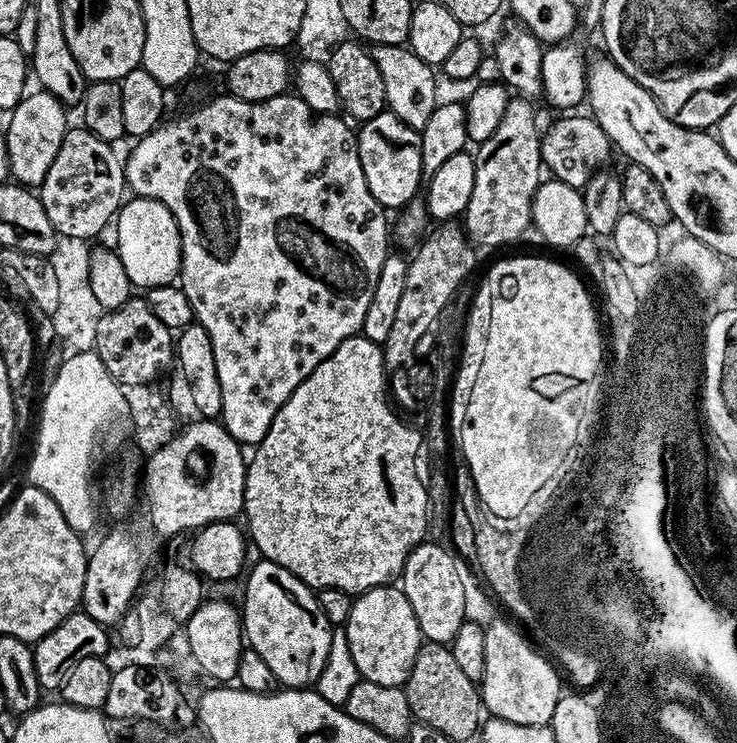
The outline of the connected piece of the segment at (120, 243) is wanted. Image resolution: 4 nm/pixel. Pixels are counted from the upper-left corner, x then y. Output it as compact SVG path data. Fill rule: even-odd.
M145 196L129 199L121 204L114 217L115 228L114 251L122 258L122 266L126 266L126 274L137 289L171 284L179 277L180 231L174 222L174 214L170 214L162 202Z

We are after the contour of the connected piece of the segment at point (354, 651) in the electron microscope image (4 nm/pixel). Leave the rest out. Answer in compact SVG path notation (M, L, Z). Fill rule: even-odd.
M381 586L359 593L352 601L350 618L342 627L346 634L346 642L350 646L350 658L354 658L354 666L358 666L363 679L378 682L382 686L402 686L408 681L408 675L414 666L414 658L420 649L422 637L418 618L414 618L414 610L410 610L410 602L400 587Z

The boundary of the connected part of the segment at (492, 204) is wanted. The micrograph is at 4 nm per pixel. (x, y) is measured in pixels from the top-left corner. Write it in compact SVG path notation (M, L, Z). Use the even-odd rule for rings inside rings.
M509 99L498 130L475 149L474 194L462 217L462 227L477 249L500 248L512 244L532 222L532 196L542 182L540 159L541 129L537 127L537 109L531 99Z

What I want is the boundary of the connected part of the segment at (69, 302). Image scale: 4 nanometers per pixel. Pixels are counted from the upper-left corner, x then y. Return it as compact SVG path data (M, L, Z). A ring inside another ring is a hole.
M59 237L56 241L56 248L50 257L54 266L56 277L59 283L59 306L55 314L50 317L50 324L56 331L56 336L60 339L60 344L65 348L68 356L73 356L79 352L90 352L96 347L96 335L98 334L98 322L105 314L105 308L99 304L98 298L90 290L90 244L82 238Z

